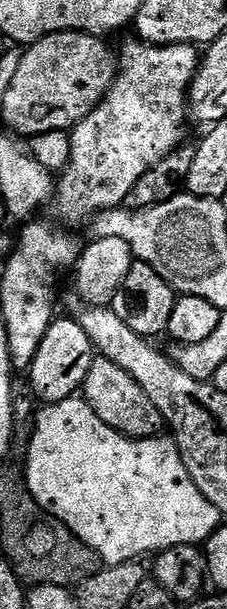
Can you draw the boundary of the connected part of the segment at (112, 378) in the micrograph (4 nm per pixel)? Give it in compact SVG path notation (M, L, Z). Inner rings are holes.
M97 358L85 376L83 399L88 411L94 412L107 426L122 432L131 440L148 440L156 437L163 421L159 410L147 398L145 391L115 362Z

